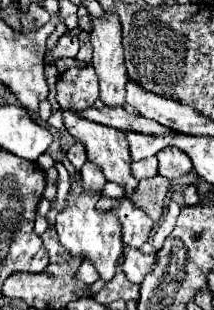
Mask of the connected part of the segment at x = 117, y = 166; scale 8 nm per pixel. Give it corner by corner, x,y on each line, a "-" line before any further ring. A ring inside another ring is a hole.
64,110
64,126
68,128
68,132
72,134
72,138
76,142
82,142
86,146
86,152
88,152
88,160
98,164
106,176
106,180
112,180
116,184
120,184
124,188
124,196
132,196
138,188
138,182
134,180
132,176
132,170
130,170
130,152
128,152
128,142
126,142
126,134
122,130
116,130
116,128
110,128
110,126
102,126
102,124
96,124
96,122
88,122
84,118
80,118
74,110

